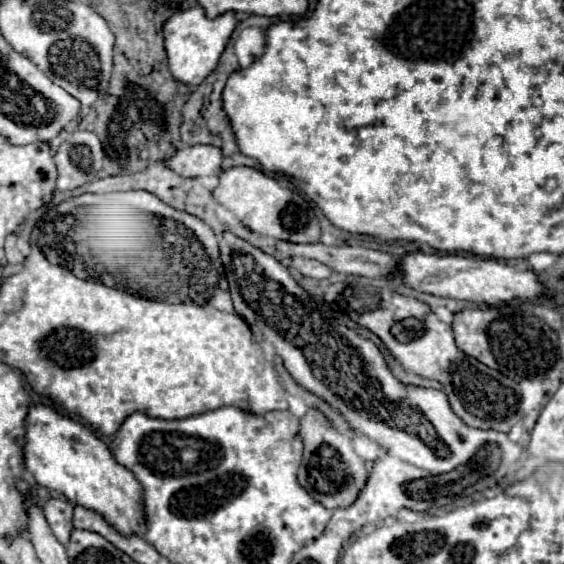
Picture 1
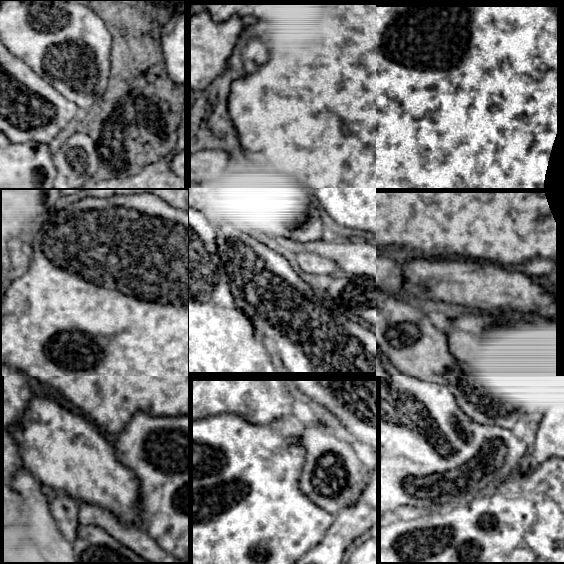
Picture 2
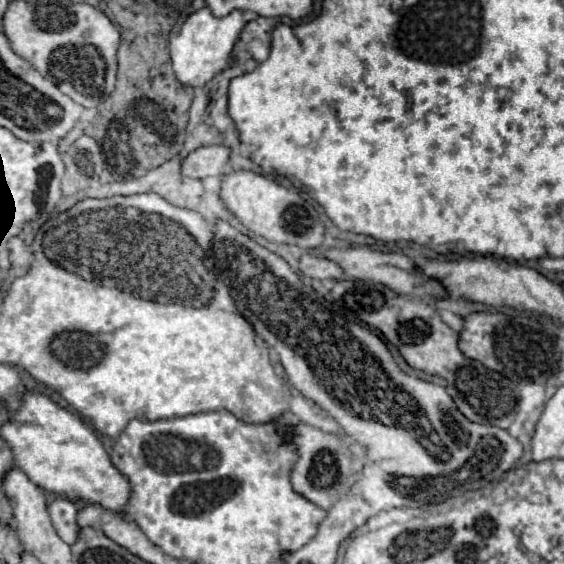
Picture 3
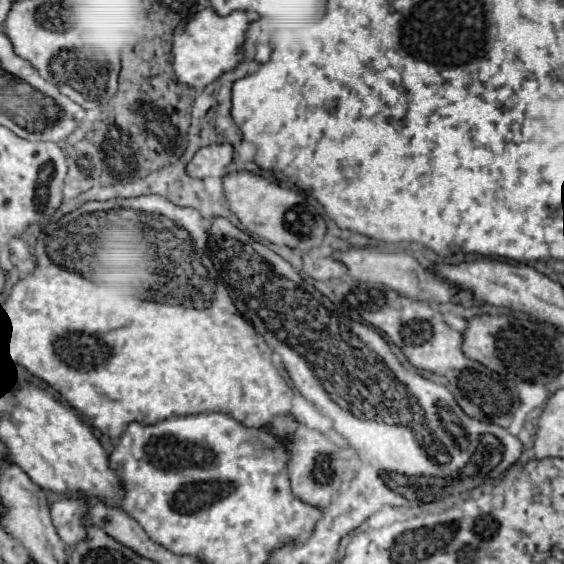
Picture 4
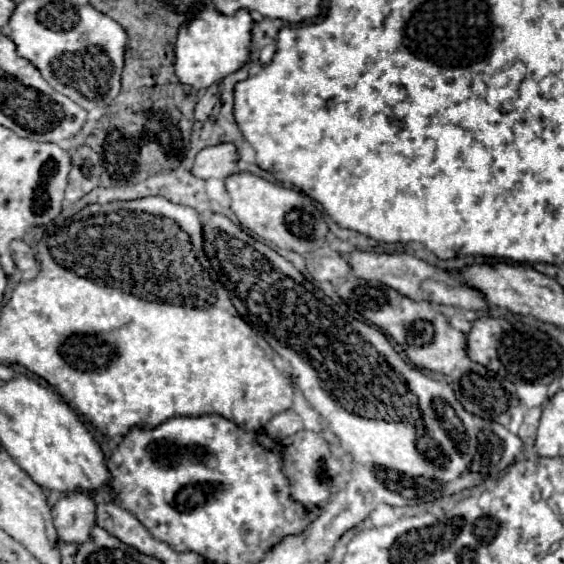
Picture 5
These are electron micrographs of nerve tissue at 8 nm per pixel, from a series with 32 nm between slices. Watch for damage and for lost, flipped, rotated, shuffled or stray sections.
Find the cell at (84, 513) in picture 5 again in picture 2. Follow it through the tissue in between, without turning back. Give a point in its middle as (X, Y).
(65, 509)

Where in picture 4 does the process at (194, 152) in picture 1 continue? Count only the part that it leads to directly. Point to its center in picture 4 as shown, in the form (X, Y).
(211, 162)

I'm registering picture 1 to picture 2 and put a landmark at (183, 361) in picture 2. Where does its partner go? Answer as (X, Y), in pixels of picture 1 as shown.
(181, 359)

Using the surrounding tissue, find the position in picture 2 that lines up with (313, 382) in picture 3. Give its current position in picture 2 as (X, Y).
(317, 387)

